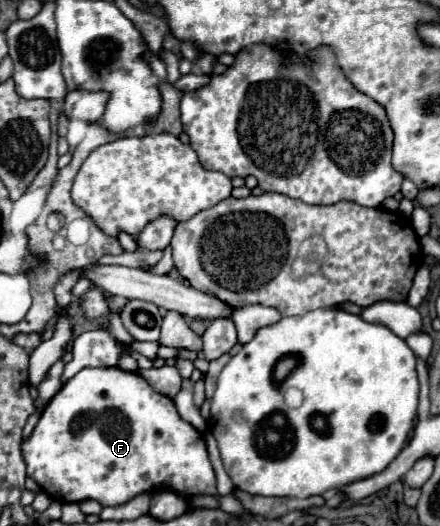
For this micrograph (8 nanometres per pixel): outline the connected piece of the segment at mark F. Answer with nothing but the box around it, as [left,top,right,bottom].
[22,368,216,506]

